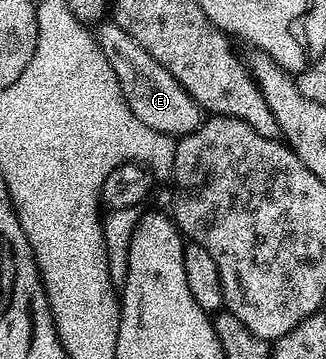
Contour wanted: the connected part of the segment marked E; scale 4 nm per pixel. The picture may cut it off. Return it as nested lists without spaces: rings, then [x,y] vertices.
[[[104,21],[95,28],[96,42],[102,53],[106,53],[106,61],[110,61],[110,69],[114,69],[114,77],[118,77],[118,85],[122,85],[122,97],[126,97],[126,105],[142,121],[142,125],[150,125],[150,129],[158,129],[158,133],[166,133],[173,137],[189,135],[202,122],[202,108],[192,99],[180,82],[166,70],[128,31],[122,30],[111,21]]]

